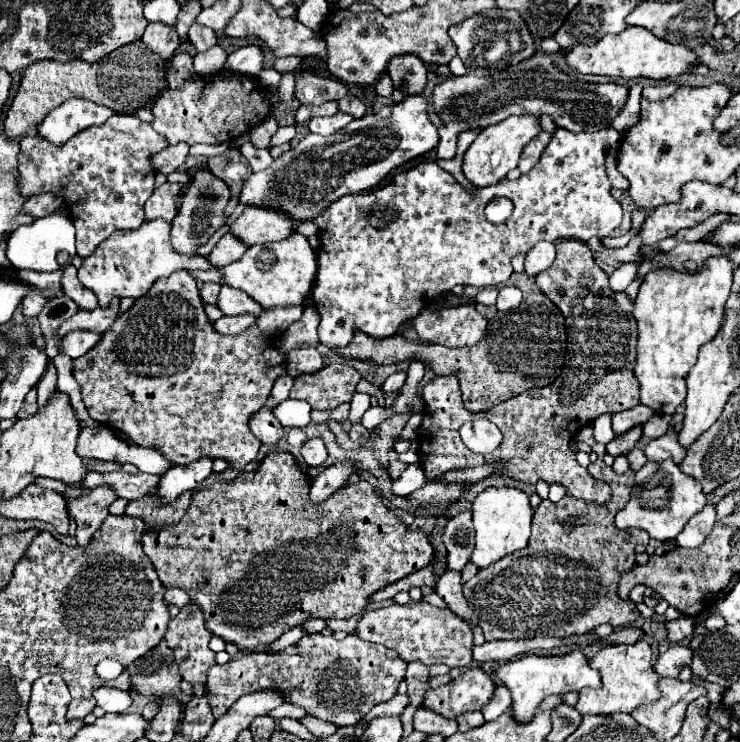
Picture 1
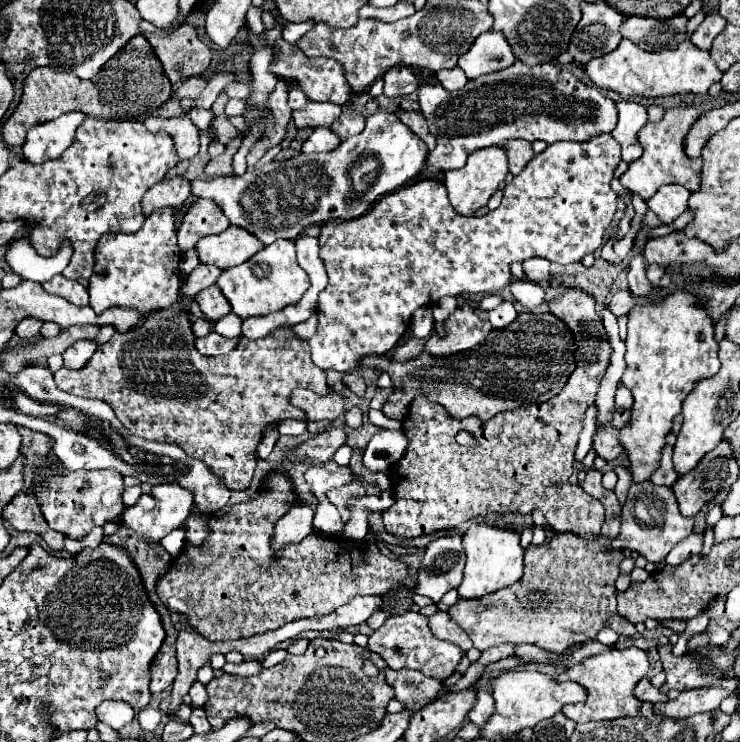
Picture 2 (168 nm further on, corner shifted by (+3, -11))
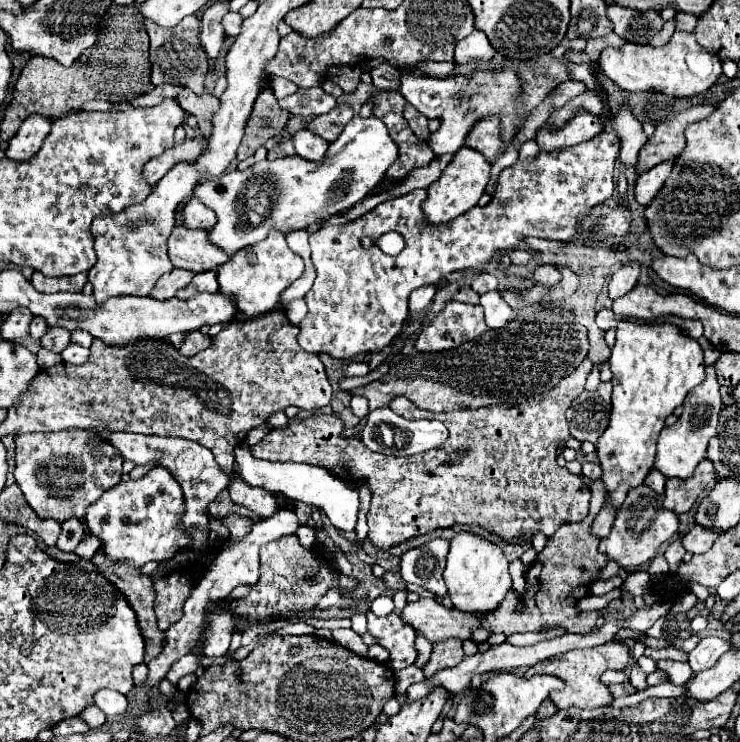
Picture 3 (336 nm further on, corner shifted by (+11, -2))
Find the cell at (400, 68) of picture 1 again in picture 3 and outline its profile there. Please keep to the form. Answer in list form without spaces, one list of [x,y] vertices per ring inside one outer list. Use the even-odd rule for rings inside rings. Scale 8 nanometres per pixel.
[[[380,64],[370,70],[370,76],[372,76],[372,84],[378,90],[398,90],[398,84],[400,84],[398,68],[394,68],[390,64]]]

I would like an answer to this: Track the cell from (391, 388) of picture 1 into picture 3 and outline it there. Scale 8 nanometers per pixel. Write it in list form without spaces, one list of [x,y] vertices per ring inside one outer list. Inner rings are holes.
[[[346,362],[342,370],[344,370],[344,376],[366,376],[370,372],[366,362]]]

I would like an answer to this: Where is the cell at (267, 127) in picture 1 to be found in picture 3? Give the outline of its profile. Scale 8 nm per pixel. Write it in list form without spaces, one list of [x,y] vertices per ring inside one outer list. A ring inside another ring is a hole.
[[[262,90],[246,122],[246,132],[238,148],[238,160],[250,158],[258,146],[264,146],[270,138],[278,136],[286,128],[288,118],[290,114],[278,106],[278,100],[272,90]]]

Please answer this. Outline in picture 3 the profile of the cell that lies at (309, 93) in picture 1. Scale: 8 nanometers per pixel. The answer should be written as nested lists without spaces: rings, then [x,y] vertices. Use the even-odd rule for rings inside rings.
[[[272,78],[270,88],[272,88],[272,92],[274,92],[276,98],[284,98],[284,96],[294,94],[294,92],[298,90],[298,86],[296,86],[294,82],[288,82],[288,80],[284,80],[284,78]]]

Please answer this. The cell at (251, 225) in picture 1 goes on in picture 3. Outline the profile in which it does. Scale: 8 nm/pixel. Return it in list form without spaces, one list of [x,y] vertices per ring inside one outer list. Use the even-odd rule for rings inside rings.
[[[178,226],[168,238],[168,256],[174,268],[192,270],[196,274],[216,270],[228,256],[210,246],[204,230],[190,230]]]

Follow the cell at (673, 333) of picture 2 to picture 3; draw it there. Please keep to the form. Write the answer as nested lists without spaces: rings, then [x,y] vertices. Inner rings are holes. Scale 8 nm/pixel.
[[[620,322],[616,344],[610,356],[612,368],[612,414],[606,432],[598,438],[596,456],[602,466],[606,502],[620,510],[630,488],[644,482],[654,466],[656,440],[664,420],[682,406],[686,394],[704,380],[702,348],[696,340],[686,338],[672,324],[636,324]]]

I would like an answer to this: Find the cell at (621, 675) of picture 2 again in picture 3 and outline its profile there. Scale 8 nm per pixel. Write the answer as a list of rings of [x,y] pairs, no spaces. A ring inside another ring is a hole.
[[[606,642],[602,646],[594,646],[594,648],[584,648],[584,650],[570,650],[558,656],[552,656],[544,662],[538,662],[536,666],[528,668],[524,674],[552,674],[558,676],[560,680],[564,680],[564,690],[562,692],[552,692],[550,700],[558,706],[558,708],[570,708],[570,706],[578,706],[578,708],[598,708],[598,706],[608,706],[614,698],[610,694],[610,690],[600,682],[600,676],[606,670],[624,670],[630,664],[630,650],[626,644],[622,642]]]

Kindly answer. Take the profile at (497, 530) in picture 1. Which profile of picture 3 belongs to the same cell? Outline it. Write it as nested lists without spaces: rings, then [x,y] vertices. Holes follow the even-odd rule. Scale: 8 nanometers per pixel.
[[[458,532],[456,538],[450,542],[448,562],[444,568],[444,582],[448,586],[448,596],[454,608],[474,616],[494,612],[502,604],[506,592],[512,588],[508,560],[502,554],[500,546],[490,544],[486,538],[476,536],[472,532]]]

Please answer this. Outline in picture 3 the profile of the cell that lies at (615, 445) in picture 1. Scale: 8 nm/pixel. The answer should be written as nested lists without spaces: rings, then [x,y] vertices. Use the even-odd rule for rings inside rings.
[[[602,382],[596,392],[584,390],[574,398],[572,406],[566,410],[566,418],[570,424],[570,434],[576,440],[588,440],[592,444],[598,442],[610,418],[610,394],[612,382]]]

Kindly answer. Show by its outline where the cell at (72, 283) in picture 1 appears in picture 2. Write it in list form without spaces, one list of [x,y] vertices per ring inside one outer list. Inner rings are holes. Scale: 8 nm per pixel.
[[[56,275],[54,279],[50,279],[48,283],[42,285],[48,293],[52,295],[60,295],[64,299],[68,299],[70,303],[74,305],[88,305],[88,291],[86,287],[82,287],[78,281],[72,281],[72,279],[66,279],[64,275]]]

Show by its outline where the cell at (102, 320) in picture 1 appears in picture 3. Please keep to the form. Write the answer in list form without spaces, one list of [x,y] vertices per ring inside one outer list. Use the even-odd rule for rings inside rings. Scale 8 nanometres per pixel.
[[[48,328],[46,336],[42,336],[42,346],[52,352],[62,352],[70,344],[70,332],[60,328]]]

